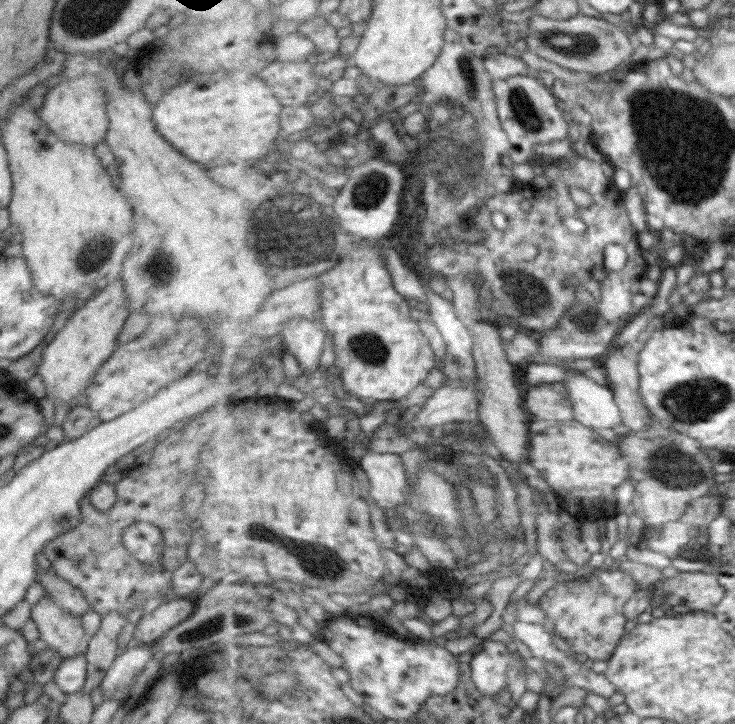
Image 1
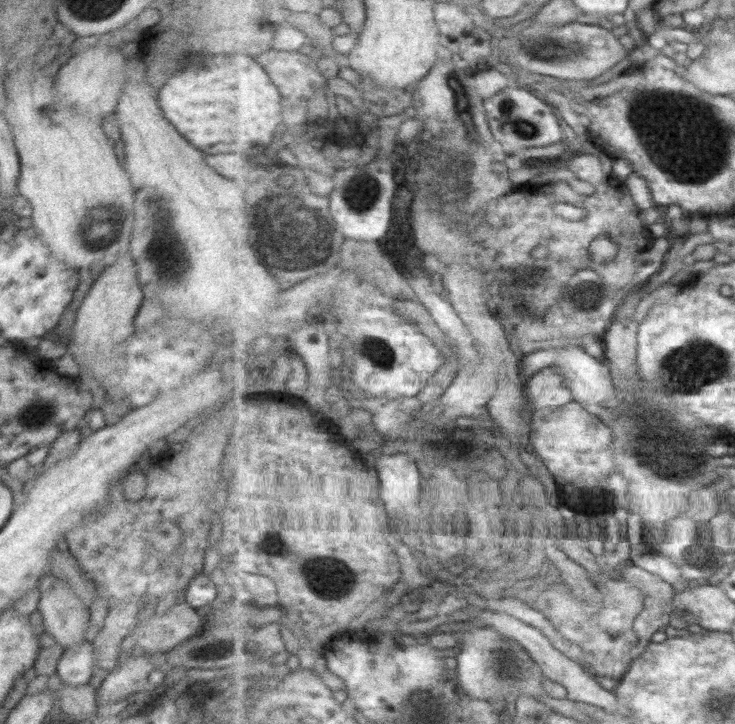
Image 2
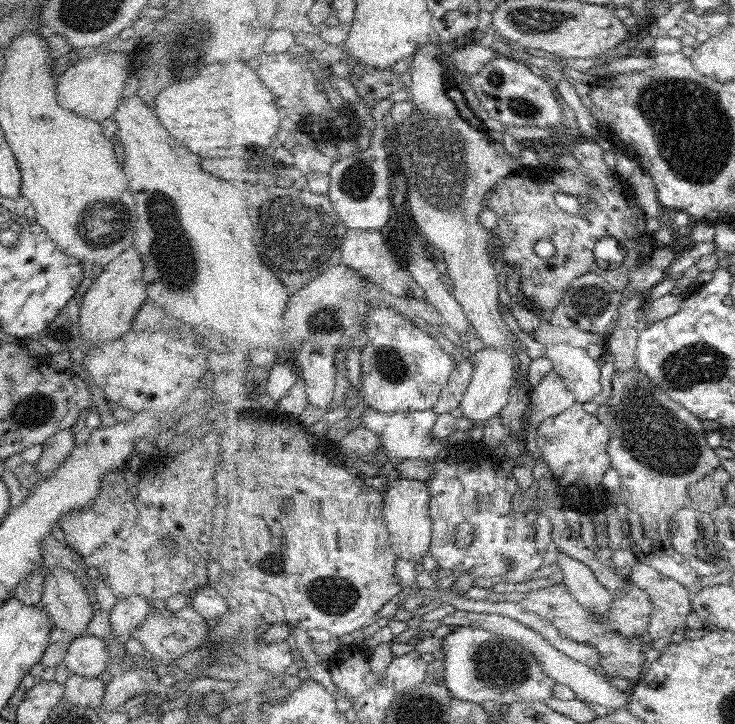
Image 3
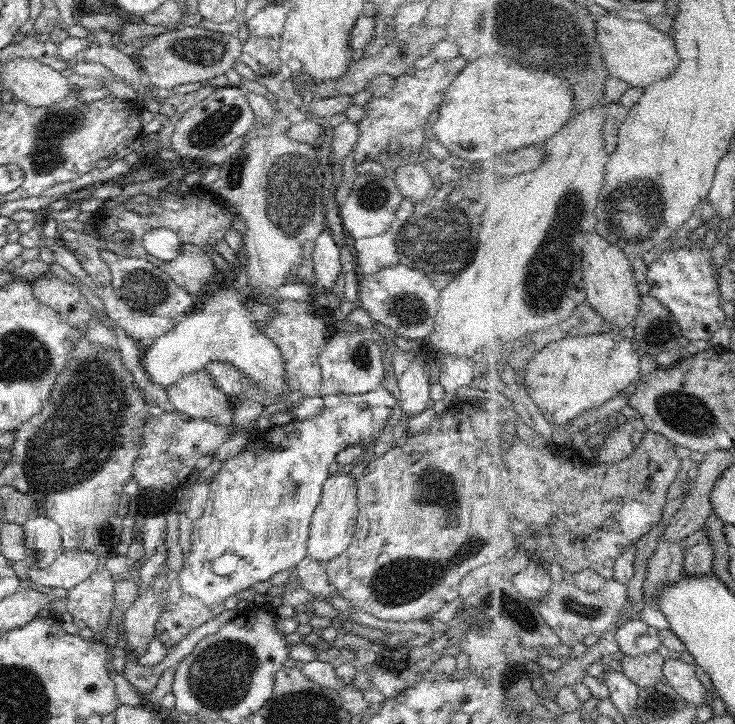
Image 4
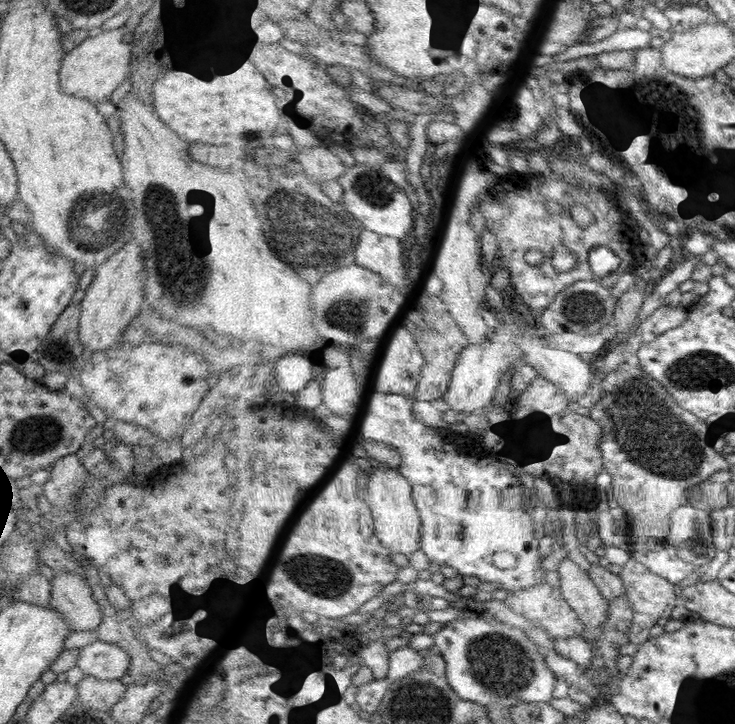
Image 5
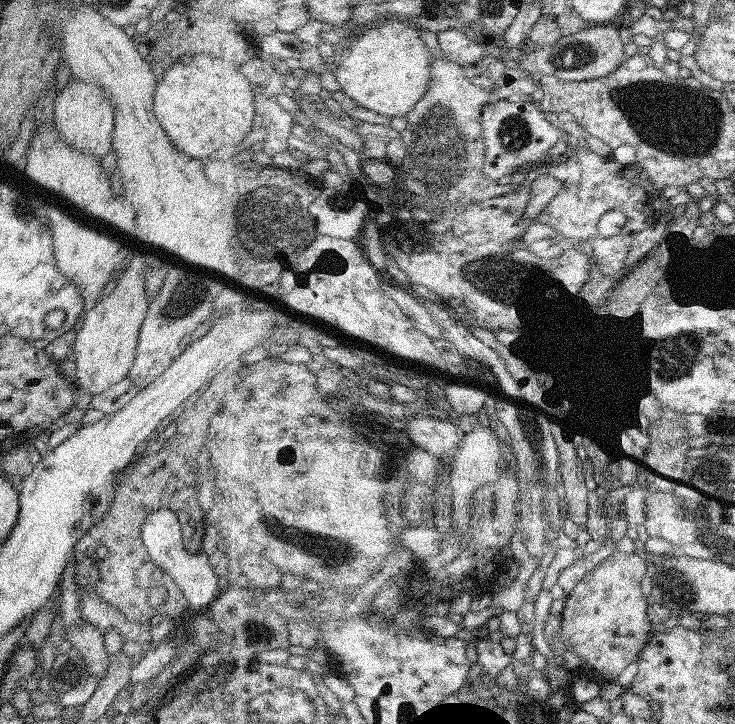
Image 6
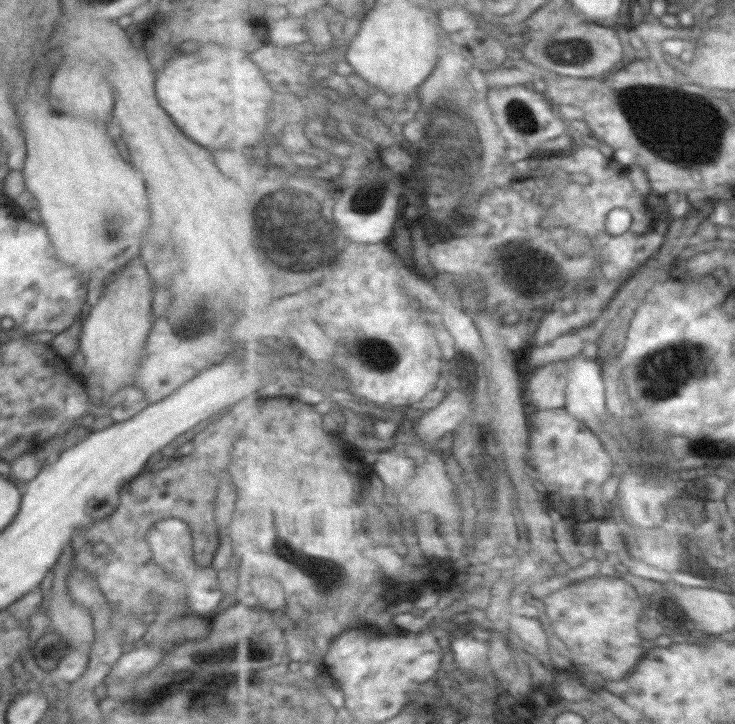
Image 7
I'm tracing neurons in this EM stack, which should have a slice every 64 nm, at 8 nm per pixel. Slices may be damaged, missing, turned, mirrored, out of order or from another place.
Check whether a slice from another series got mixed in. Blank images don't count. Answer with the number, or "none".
none

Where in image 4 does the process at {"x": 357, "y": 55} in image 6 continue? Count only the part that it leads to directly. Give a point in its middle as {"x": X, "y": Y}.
{"x": 318, "y": 17}

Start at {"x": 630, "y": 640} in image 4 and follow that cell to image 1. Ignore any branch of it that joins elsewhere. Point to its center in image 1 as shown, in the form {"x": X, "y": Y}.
{"x": 70, "y": 675}

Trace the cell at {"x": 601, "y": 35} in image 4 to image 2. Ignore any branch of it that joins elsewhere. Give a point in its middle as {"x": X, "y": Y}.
{"x": 90, "y": 83}

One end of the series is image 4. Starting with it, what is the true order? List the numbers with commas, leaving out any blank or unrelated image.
4, 5, 3, 2, 1, 7, 6

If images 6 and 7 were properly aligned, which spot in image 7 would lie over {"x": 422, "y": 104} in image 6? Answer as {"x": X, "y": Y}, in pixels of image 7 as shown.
{"x": 429, "y": 84}

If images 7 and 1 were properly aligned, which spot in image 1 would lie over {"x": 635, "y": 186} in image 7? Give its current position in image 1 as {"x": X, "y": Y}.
{"x": 632, "y": 219}

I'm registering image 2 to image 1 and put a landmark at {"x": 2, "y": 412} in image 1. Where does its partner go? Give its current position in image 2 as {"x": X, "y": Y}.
{"x": 39, "y": 393}

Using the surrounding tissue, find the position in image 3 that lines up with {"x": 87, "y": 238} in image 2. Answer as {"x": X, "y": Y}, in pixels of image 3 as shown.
{"x": 90, "y": 236}

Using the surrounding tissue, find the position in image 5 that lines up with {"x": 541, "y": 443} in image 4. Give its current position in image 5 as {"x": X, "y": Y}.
{"x": 190, "y": 459}

